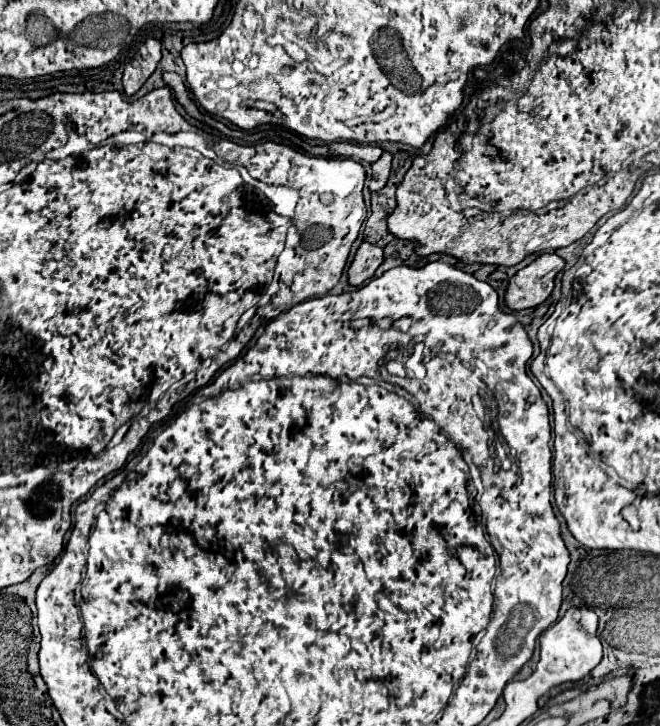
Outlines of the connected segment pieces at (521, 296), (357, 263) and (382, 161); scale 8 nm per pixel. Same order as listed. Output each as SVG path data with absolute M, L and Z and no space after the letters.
M542 253L508 281L504 305L512 311L538 307L550 297L554 289L554 277L562 269L564 269L562 257L558 257L556 253Z
M362 243L354 255L354 261L348 267L348 283L352 287L364 285L380 267L380 263L382 263L382 249L370 243Z
M382 153L382 157L372 163L372 179L370 179L370 191L378 191L386 185L388 175L390 175L390 163L392 163L392 155L390 153Z

